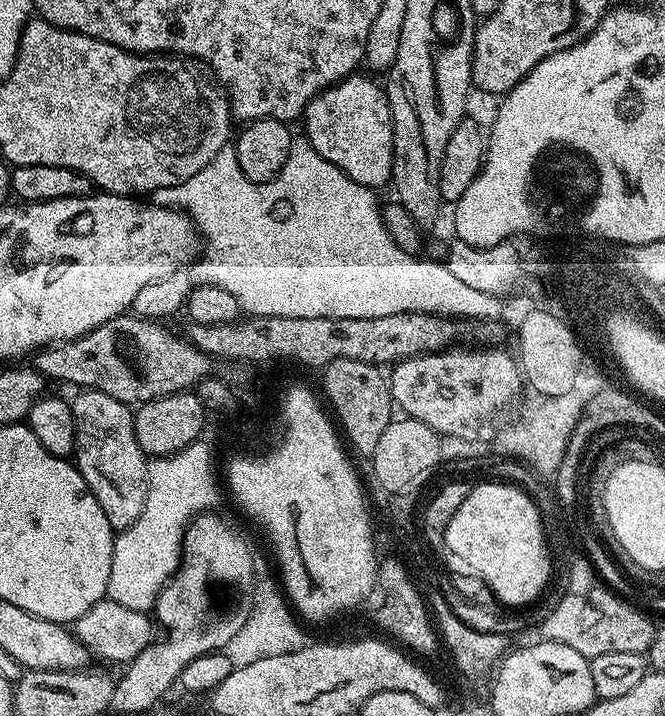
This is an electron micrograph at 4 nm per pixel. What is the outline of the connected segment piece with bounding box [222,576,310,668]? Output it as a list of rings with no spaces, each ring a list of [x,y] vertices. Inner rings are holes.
[[[259,577],[250,593],[250,609],[246,626],[227,643],[222,651],[229,658],[233,668],[241,668],[250,666],[260,658],[302,650],[310,643],[310,638],[304,634],[294,618],[296,619],[295,613],[291,610],[279,581]]]

